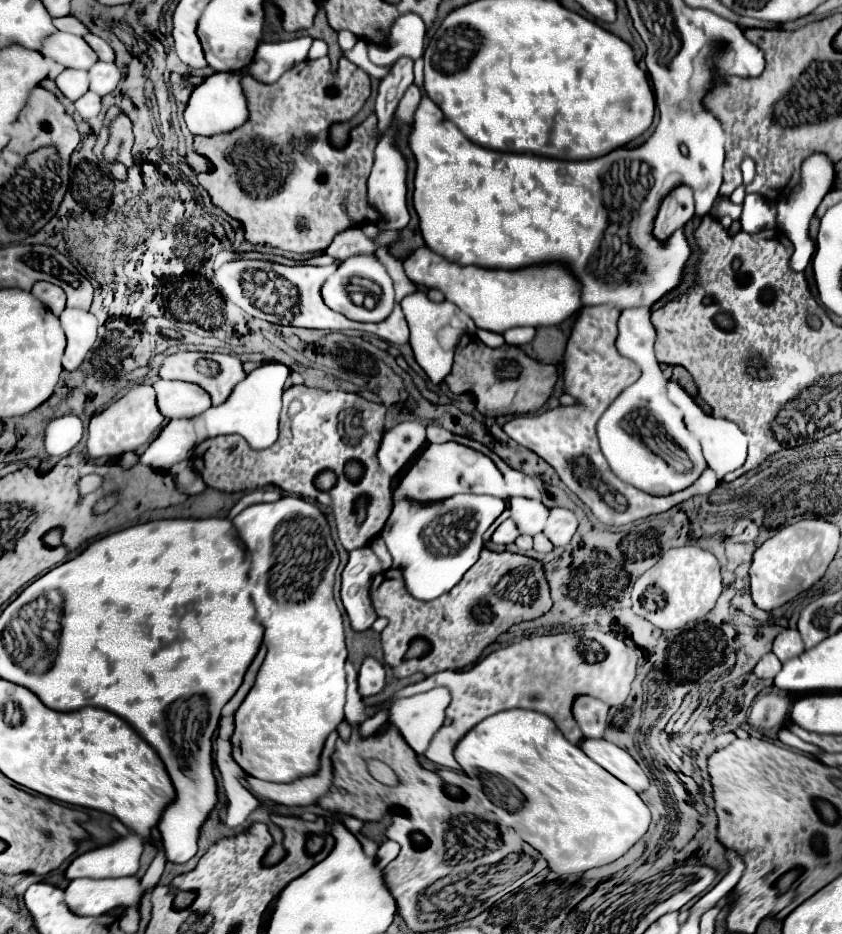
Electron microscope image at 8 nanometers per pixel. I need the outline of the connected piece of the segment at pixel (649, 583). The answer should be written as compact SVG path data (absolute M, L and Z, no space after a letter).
M681 546L667 550L653 568L637 578L631 592L633 612L661 630L675 630L703 618L715 606L721 590L719 560L699 546Z

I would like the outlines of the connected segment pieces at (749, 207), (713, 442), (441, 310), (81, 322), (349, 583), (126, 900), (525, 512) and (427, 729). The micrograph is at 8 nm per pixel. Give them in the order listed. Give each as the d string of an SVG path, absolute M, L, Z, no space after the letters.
M747 194L743 202L741 228L745 232L759 232L763 228L777 228L777 204L761 194Z
M669 382L669 398L671 402L675 402L683 414L685 414L685 422L689 426L689 430L693 430L693 434L697 434L697 438L701 440L703 446L703 456L707 460L707 464L717 472L717 478L723 480L723 476L727 472L737 470L739 466L743 466L745 458L747 458L747 438L745 434L737 428L737 424L729 422L729 420L715 420L713 416L707 416L695 402L693 398L675 382Z
M417 290L413 296L406 296L401 301L401 308L405 314L407 324L409 324L409 330L411 330L411 338L409 338L409 344L413 348L413 354L415 354L415 360L417 364L425 370L425 374L429 376L429 380L433 384L441 384L445 380L445 376L449 376L451 368L453 368L453 354L455 354L455 346L445 350L441 344L439 344L439 330L451 326L455 330L465 330L465 332L477 332L477 326L473 324L473 320L469 316L465 316L455 304L451 302L443 302L443 304L435 304L431 300L427 300L426 293L421 290Z
M65 308L61 312L59 320L61 320L61 326L67 336L67 348L63 354L63 368L75 370L97 340L97 318L85 310Z
M369 546L357 548L349 552L349 562L343 570L343 586L341 586L341 600L353 630L367 630L375 622L377 614L371 606L369 590L375 574L379 574L381 562L369 550Z
M77 878L65 888L65 904L79 916L99 916L117 906L133 906L139 902L139 896L141 888L135 878Z
M511 498L509 502L511 520L517 524L517 530L521 534L535 536L545 528L547 520L547 506L543 506L541 500L529 500L529 498Z
M433 688L423 694L415 694L411 698L397 700L377 708L373 715L381 710L391 712L389 720L401 730L407 744L423 754L425 746L429 746L429 738L441 728L445 720L445 710L449 706L449 690Z

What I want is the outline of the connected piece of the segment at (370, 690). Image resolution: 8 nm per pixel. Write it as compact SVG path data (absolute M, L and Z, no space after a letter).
M365 658L359 670L359 694L363 698L381 694L387 686L387 674L381 662L375 658Z

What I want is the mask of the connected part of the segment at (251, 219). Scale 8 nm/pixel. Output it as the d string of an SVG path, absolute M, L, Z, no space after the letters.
M317 58L317 60L305 60L299 66L291 68L287 74L283 74L275 84L261 84L257 80L253 80L249 74L241 78L241 88L245 92L247 98L247 106L249 106L249 118L243 126L231 130L231 132L221 132L221 134L213 134L213 136L193 136L195 144L195 152L205 156L209 160L209 170L205 174L197 174L197 182L209 192L211 202L221 208L223 212L227 212L231 218L239 220L245 228L245 240L251 242L253 246L271 246L271 248L281 248L285 252L293 252L293 254L307 254L307 252L323 252L327 250L327 246L333 242L333 238L347 230L351 224L363 224L363 222L377 222L379 214L367 204L367 178L371 172L371 164L373 164L373 148L375 148L375 132L377 132L377 118L375 114L371 114L365 122L361 122L359 126L349 130L349 140L343 144L343 150L333 146L331 142L331 126L339 124L339 122L349 122L367 102L369 94L371 94L371 78L353 62L349 62L347 58L341 58L339 62L339 72L333 76L331 74L331 62L329 58Z

